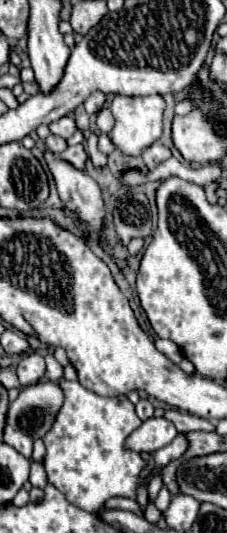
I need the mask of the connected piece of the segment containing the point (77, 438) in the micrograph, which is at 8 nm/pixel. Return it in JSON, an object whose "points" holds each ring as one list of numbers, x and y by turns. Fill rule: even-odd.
{"points":[[61,379,59,387,65,393,65,401,55,415,51,429,43,437,47,447,43,465,49,483,55,485,69,503,89,513,97,513,111,497,137,499,137,487,147,485,155,471,143,479,141,471,147,467,147,461,141,459,139,453,125,449,125,439,142,424,135,413,135,405,125,395,101,397,85,389,79,381],[105,411,107,431,103,423]]}

